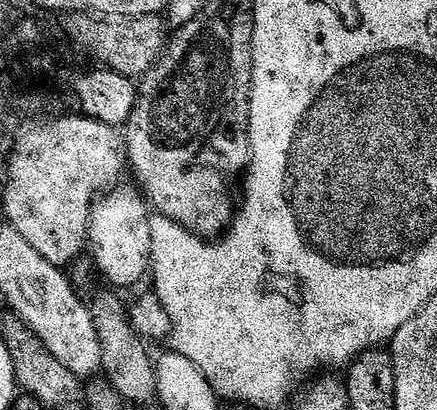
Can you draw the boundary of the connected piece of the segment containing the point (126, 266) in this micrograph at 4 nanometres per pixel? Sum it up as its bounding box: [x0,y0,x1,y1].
[86,187,153,288]

